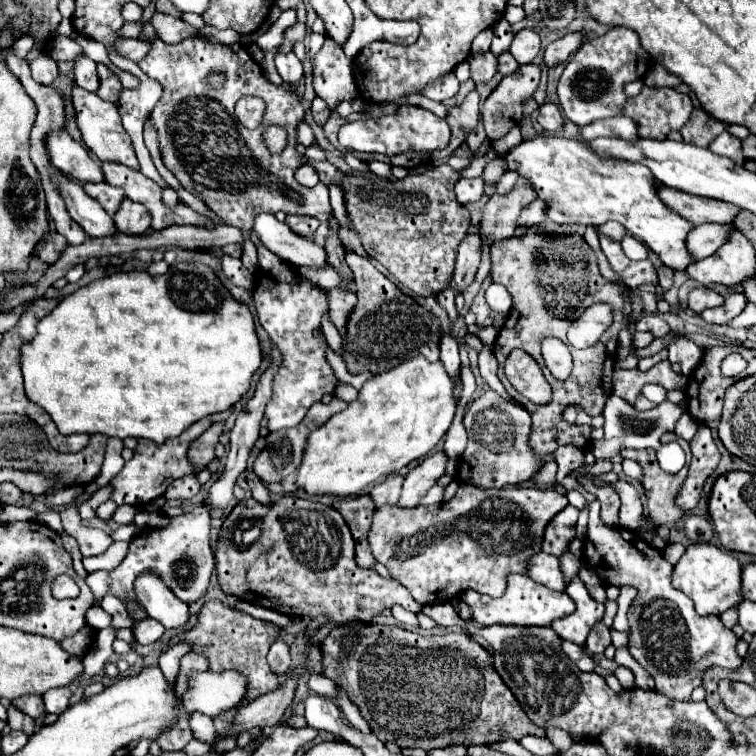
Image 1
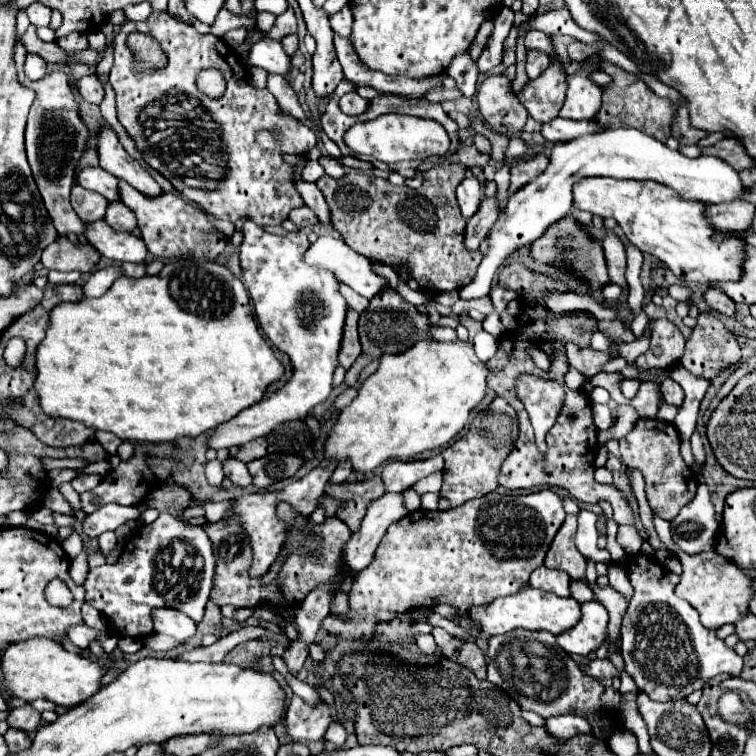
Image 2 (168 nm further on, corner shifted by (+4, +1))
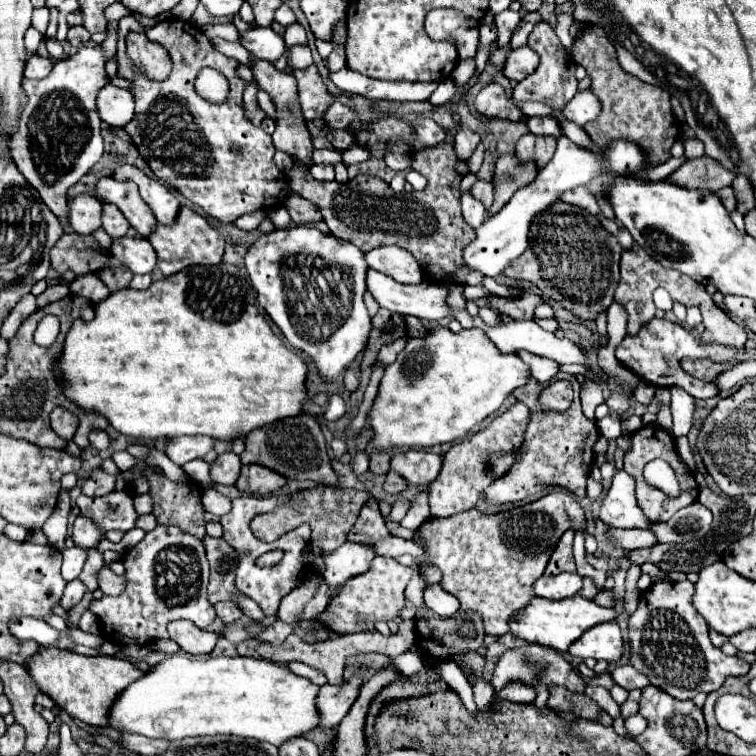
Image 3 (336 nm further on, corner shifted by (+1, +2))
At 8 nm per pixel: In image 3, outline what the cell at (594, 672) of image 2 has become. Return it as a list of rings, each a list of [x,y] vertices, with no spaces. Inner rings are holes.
[[[617,666],[613,672],[611,672],[611,678],[615,680],[615,684],[623,686],[625,690],[631,690],[631,688],[645,688],[649,684],[649,680],[639,674],[637,670],[633,670],[633,666]]]

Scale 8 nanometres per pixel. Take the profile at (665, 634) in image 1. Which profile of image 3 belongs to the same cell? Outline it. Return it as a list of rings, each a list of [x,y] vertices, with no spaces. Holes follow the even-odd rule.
[[[663,584],[667,592],[645,590],[639,608],[629,618],[629,664],[649,678],[649,682],[677,700],[691,700],[699,692],[717,690],[727,676],[749,672],[749,664],[737,656],[725,656],[709,640],[709,626],[691,606],[693,584]]]

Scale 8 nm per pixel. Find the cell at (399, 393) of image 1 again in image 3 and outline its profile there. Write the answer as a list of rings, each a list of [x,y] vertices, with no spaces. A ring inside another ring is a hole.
[[[449,328],[429,330],[425,338],[409,338],[407,346],[397,354],[397,360],[385,368],[385,374],[379,384],[379,392],[367,412],[367,422],[373,428],[369,444],[377,450],[389,448],[431,448],[445,442],[455,442],[467,432],[493,414],[505,398],[527,382],[529,366],[517,354],[503,354],[493,346],[493,342],[477,328],[451,332]]]

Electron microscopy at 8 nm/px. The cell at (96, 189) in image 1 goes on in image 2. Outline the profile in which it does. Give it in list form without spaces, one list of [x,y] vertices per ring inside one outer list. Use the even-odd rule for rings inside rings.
[[[80,185],[72,187],[72,195],[70,195],[70,203],[72,209],[76,211],[76,215],[82,219],[82,223],[94,223],[98,219],[104,217],[108,201],[92,191],[86,191]]]

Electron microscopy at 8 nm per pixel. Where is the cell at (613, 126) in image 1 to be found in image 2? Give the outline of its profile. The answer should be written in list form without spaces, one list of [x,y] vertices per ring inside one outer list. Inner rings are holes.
[[[556,117],[552,119],[550,123],[542,123],[542,137],[546,141],[552,141],[552,143],[558,143],[558,141],[572,141],[576,137],[582,137],[582,135],[588,135],[588,133],[596,133],[596,131],[602,131],[604,127],[600,127],[596,121],[572,121],[572,119],[562,119],[562,117]]]

